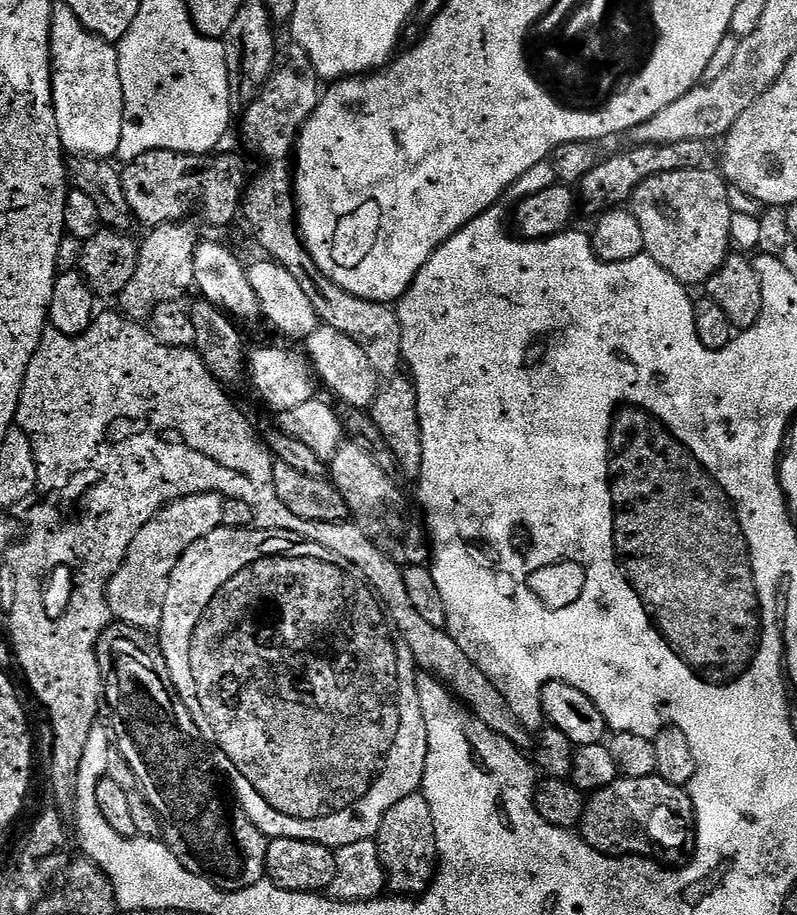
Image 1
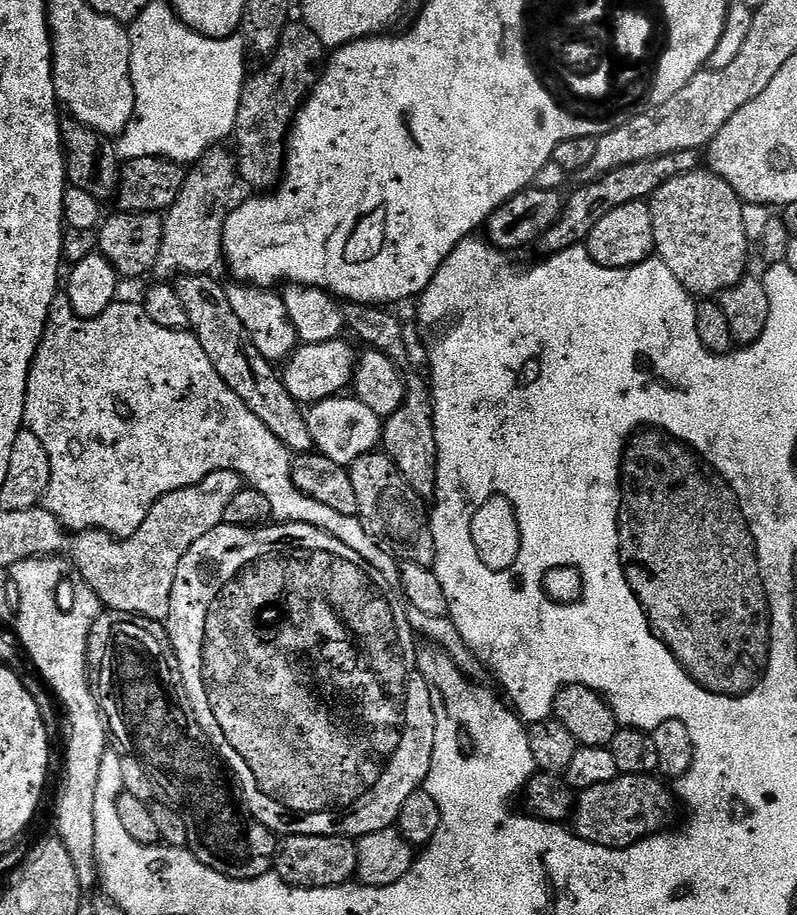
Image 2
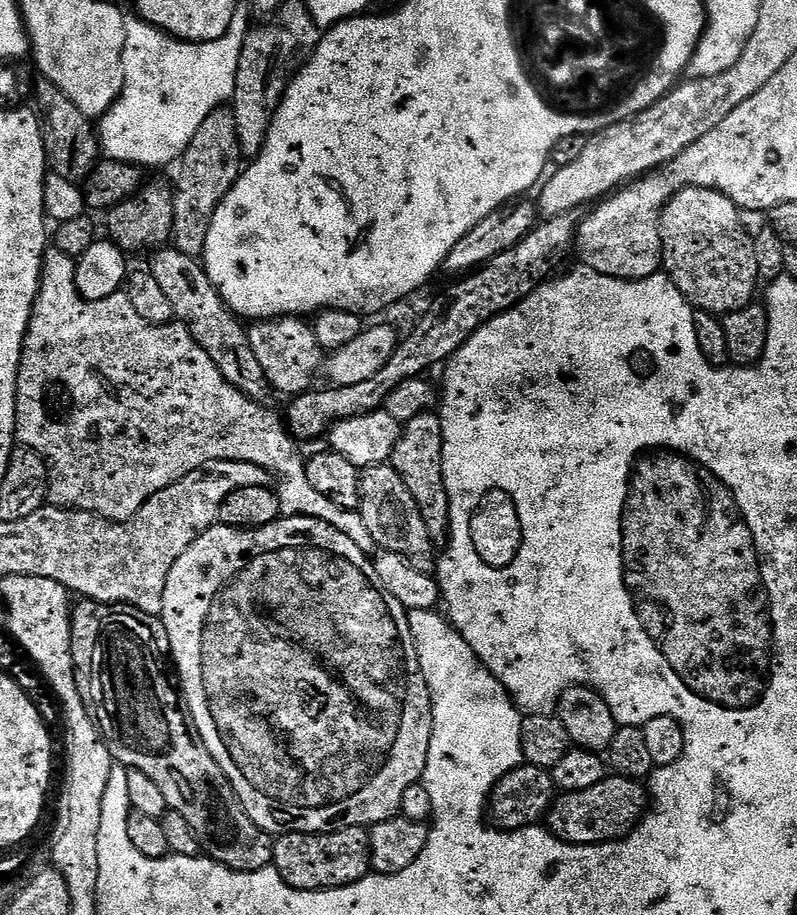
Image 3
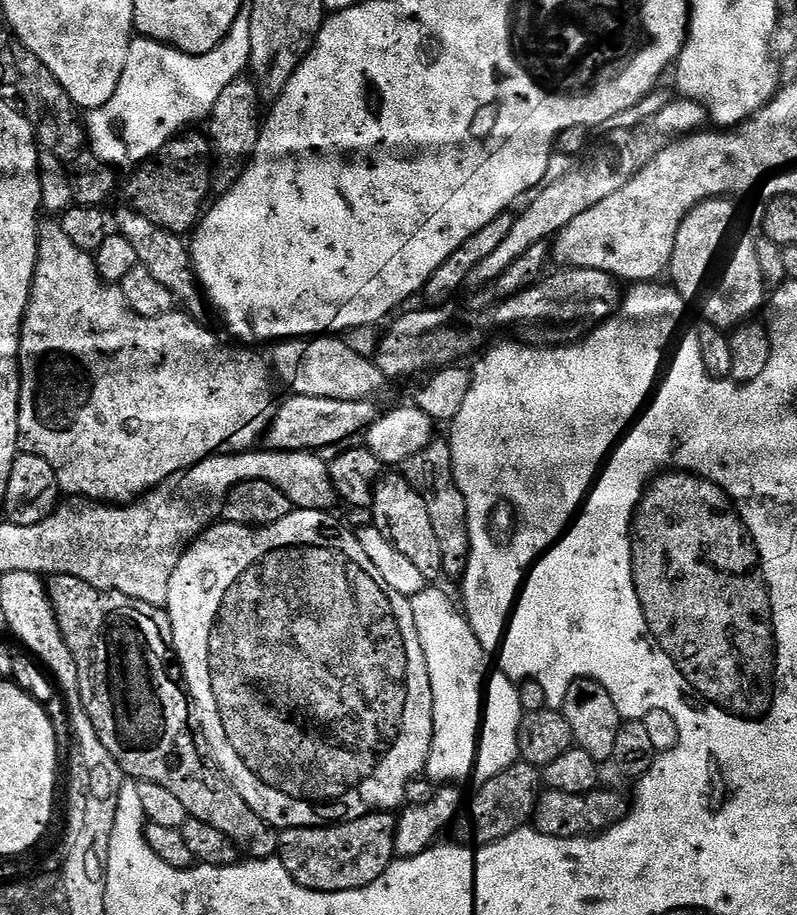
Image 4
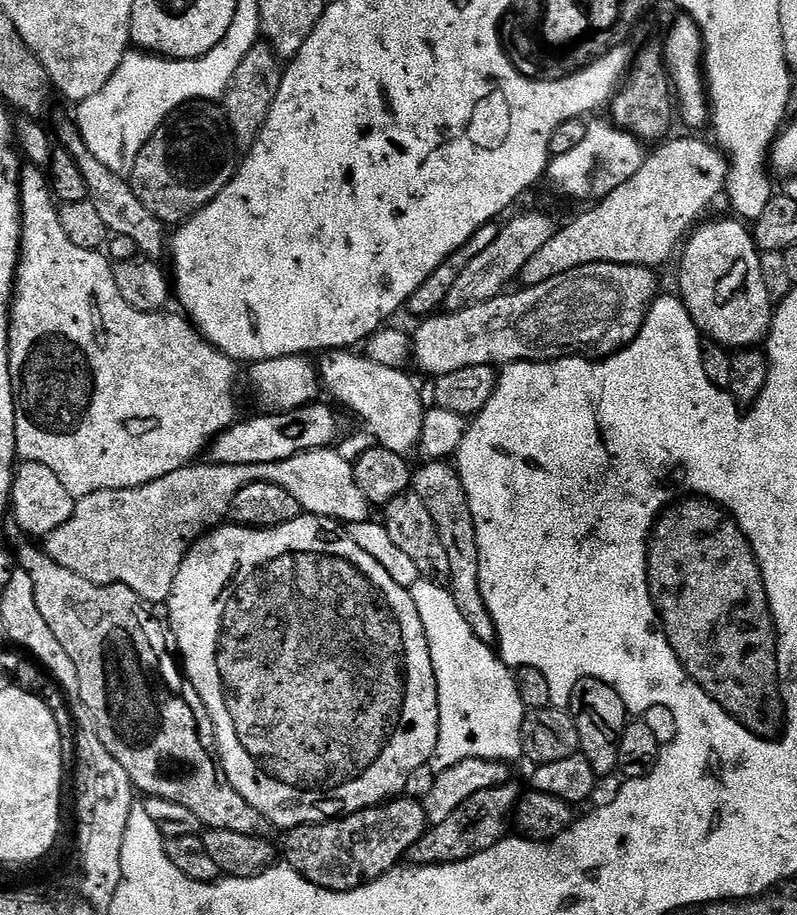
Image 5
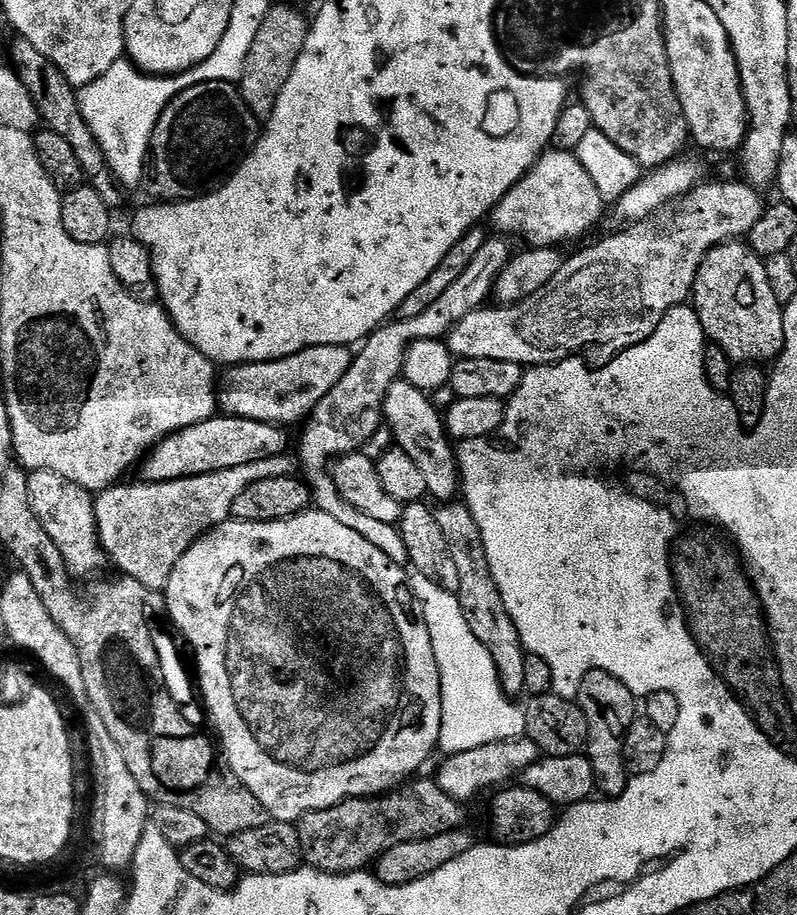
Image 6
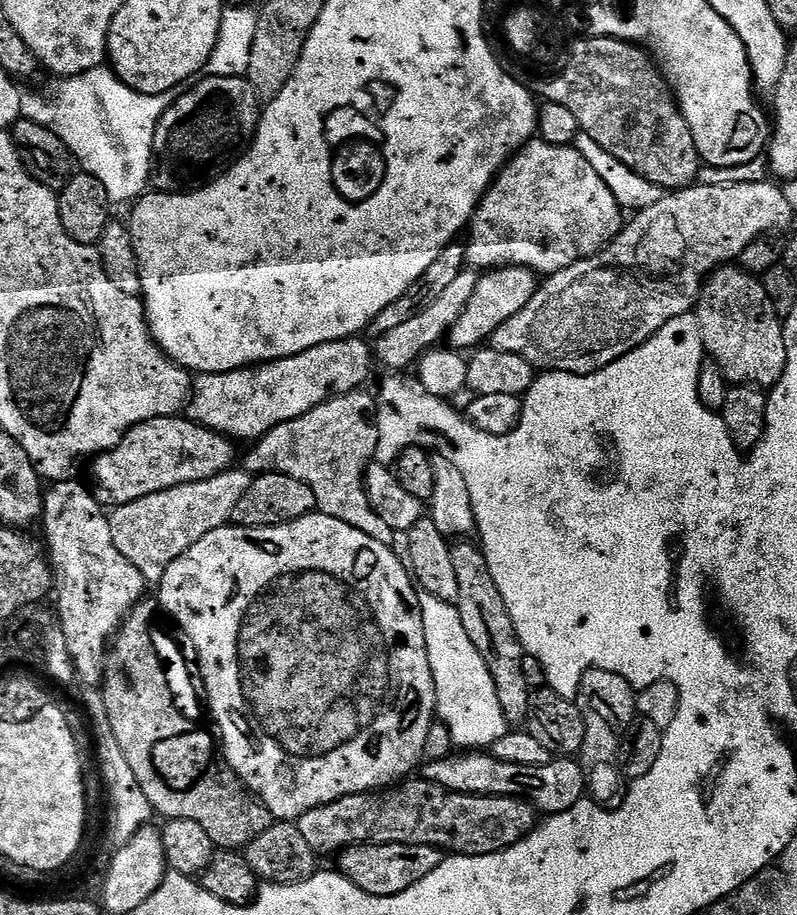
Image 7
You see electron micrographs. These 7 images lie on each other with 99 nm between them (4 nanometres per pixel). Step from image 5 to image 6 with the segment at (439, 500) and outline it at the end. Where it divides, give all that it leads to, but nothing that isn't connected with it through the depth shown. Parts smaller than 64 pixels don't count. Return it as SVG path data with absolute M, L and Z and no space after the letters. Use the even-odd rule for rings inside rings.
M441 503L435 509L435 514L442 538L446 538L446 546L450 546L450 558L454 558L454 566L458 566L460 605L466 614L466 622L470 622L470 630L474 630L474 638L478 638L478 642L490 650L500 675L500 685L509 697L516 698L524 688L524 646L520 642L520 635L516 633L514 622L508 617L502 594L498 594L498 586L494 586L490 562L486 562L486 546L482 546L482 530L478 530L478 522L467 503L456 503Z

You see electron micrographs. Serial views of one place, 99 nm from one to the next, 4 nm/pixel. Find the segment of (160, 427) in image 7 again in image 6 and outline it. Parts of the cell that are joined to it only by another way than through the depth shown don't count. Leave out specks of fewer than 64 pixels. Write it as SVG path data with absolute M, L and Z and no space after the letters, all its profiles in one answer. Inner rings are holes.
M217 414L206 422L175 432L157 444L139 465L139 479L145 484L162 484L191 476L214 474L218 470L234 470L234 466L250 466L250 462L282 456L289 451L288 432L287 427L279 424Z

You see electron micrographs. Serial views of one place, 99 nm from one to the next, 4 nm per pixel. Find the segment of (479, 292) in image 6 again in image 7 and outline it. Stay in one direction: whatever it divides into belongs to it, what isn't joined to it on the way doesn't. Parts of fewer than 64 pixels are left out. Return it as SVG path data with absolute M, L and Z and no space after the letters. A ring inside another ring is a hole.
M466 270L462 274L458 274L458 279L451 285L440 297L434 302L430 302L430 306L426 310L422 310L422 314L417 314L414 319L409 320L403 326L398 326L395 330L390 330L390 334L379 337L375 341L374 348L378 353L378 360L388 367L388 370L408 370L408 368L417 363L420 357L426 352L433 351L437 347L436 344L440 339L447 337L452 331L454 322L458 322L458 318L472 298L475 296L478 276L475 271ZM357 390L334 396L314 410L302 414L302 418L294 418L290 422L282 422L282 426L274 426L274 430L270 430L249 447L252 449L249 450L244 464L242 460L242 468L243 471L253 474L277 472L306 482L316 491L319 511L370 534L376 540L387 541L390 535L388 523L380 517L366 487L366 473L373 463L372 455L375 454L376 447L381 447L382 432L374 419L372 396L364 391Z

